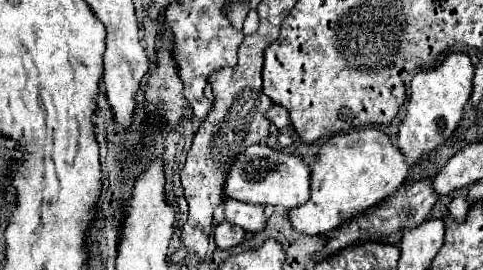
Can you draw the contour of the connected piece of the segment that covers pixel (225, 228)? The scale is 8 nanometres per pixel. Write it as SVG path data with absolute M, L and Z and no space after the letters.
M222 221L214 227L214 239L216 239L218 249L230 249L244 239L244 229L240 229L238 225L232 225L228 221Z

